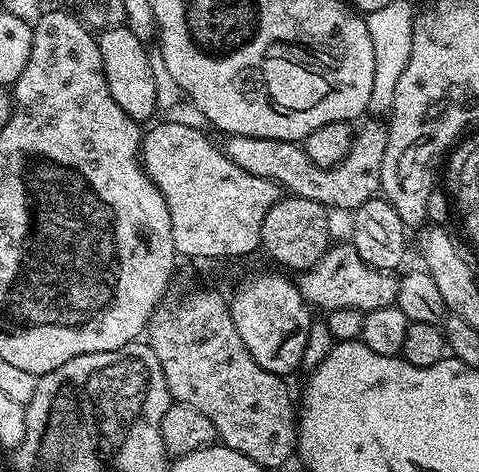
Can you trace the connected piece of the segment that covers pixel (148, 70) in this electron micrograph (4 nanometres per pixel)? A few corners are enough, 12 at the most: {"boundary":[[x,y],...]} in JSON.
{"boundary":[[125,26],[96,39],[116,106],[145,122],[158,108],[147,45]]}

